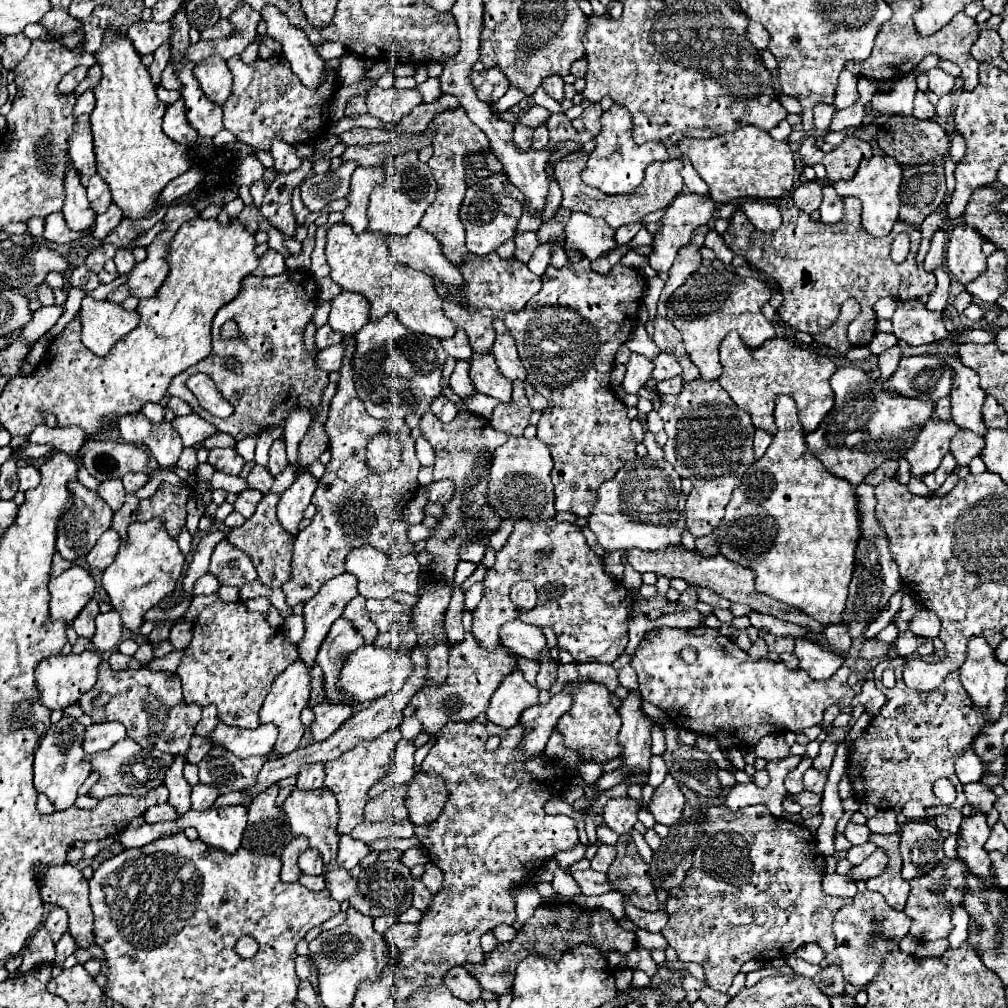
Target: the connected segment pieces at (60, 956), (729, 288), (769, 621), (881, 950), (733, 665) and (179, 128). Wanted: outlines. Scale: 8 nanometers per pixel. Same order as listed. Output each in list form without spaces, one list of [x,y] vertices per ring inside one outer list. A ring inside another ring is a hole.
[[[65,933],[61,939],[59,939],[59,943],[55,943],[55,947],[57,947],[57,957],[55,957],[55,965],[63,965],[63,961],[73,953],[73,949],[75,949],[75,943],[73,943],[73,939],[71,939],[71,935],[69,933]]]
[[[713,267],[697,269],[669,299],[669,317],[675,329],[683,335],[683,343],[689,359],[699,369],[703,381],[713,381],[721,375],[719,345],[729,331],[737,331],[743,343],[749,347],[761,347],[767,339],[775,337],[775,327],[769,323],[761,307],[769,301],[771,287],[751,277],[739,277],[729,271],[717,271]]]
[[[749,613],[747,615],[751,625],[755,627],[763,627],[767,629],[769,633],[775,633],[775,635],[793,635],[793,637],[803,637],[805,631],[803,627],[797,627],[797,625],[791,625],[791,623],[785,623],[781,619],[775,619],[775,617],[769,617],[769,615],[759,615],[759,613]]]
[[[877,891],[857,893],[851,905],[845,905],[843,909],[839,909],[833,921],[833,933],[837,939],[835,957],[839,959],[839,965],[843,975],[847,977],[847,983],[855,985],[857,989],[867,989],[873,983],[875,975],[881,971],[881,961],[885,953],[899,949],[899,943],[907,935],[909,925],[911,925],[911,919],[905,913],[891,909],[885,903],[883,895]]]
[[[661,627],[661,629],[649,631],[649,635],[639,643],[631,659],[631,667],[637,671],[639,691],[647,703],[653,703],[655,707],[659,707],[675,727],[695,731],[699,735],[715,737],[719,743],[719,749],[725,755],[729,749],[735,749],[737,743],[739,747],[745,745],[747,749],[747,747],[755,747],[759,739],[769,733],[803,731],[807,727],[821,725],[825,707],[841,705],[841,701],[843,701],[843,707],[849,707],[855,697],[853,689],[847,685],[847,677],[851,673],[847,665],[843,665],[833,677],[825,681],[815,681],[801,669],[789,671],[783,665],[783,661],[771,661],[771,659],[755,661],[733,639],[721,635],[719,629],[711,629],[711,627],[695,627],[695,629]],[[685,647],[693,647],[697,651],[697,661],[693,665],[687,665],[681,659],[681,651]]]
[[[177,99],[175,103],[167,105],[167,113],[163,117],[163,131],[181,145],[193,147],[197,141],[197,131],[191,129],[187,117],[185,117],[185,105],[183,99]]]

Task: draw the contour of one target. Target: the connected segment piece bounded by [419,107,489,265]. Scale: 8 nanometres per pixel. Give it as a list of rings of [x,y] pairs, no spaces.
[[[461,107],[447,109],[447,111],[435,115],[431,119],[431,123],[427,125],[427,129],[433,129],[433,157],[429,159],[429,167],[433,171],[435,181],[437,181],[437,197],[427,207],[419,225],[441,243],[443,255],[451,263],[457,265],[467,255],[465,229],[463,229],[463,223],[459,219],[459,207],[461,207],[465,191],[467,191],[465,157],[471,153],[483,153],[489,147],[489,141],[487,141],[485,133],[481,133],[481,129],[477,129],[477,125],[473,125],[469,121],[465,109],[461,109]]]

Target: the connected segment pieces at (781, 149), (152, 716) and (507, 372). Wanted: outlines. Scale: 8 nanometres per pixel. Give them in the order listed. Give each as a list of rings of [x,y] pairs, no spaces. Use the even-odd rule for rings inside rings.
[[[753,125],[739,127],[737,131],[711,137],[693,139],[683,137],[677,143],[681,155],[693,161],[693,167],[701,179],[709,185],[709,195],[715,203],[729,203],[733,199],[779,199],[793,189],[795,181],[795,159],[791,145],[775,141],[767,131]]]
[[[107,661],[99,665],[99,677],[93,689],[81,697],[81,707],[95,723],[119,721],[127,729],[127,737],[137,741],[143,749],[159,749],[171,755],[185,757],[189,751],[189,739],[195,733],[195,723],[201,719],[201,705],[187,705],[181,695],[181,681],[175,673],[151,671],[149,667],[115,671]],[[109,693],[111,699],[103,707],[95,707],[93,701]]]
[[[493,321],[493,327],[495,327],[495,343],[491,347],[491,353],[495,355],[499,371],[511,381],[513,379],[525,379],[525,369],[517,357],[515,341],[513,341],[511,333],[507,331],[505,323]]]

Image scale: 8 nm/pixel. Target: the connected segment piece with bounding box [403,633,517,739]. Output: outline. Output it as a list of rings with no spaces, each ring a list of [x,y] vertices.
[[[471,633],[465,635],[461,643],[449,645],[449,677],[445,677],[445,685],[437,685],[437,689],[421,689],[405,707],[405,717],[415,717],[423,725],[423,733],[433,739],[439,729],[449,721],[473,721],[481,713],[487,711],[489,699],[501,681],[517,667],[517,655],[509,653],[503,645],[495,651],[489,651],[479,645]]]

